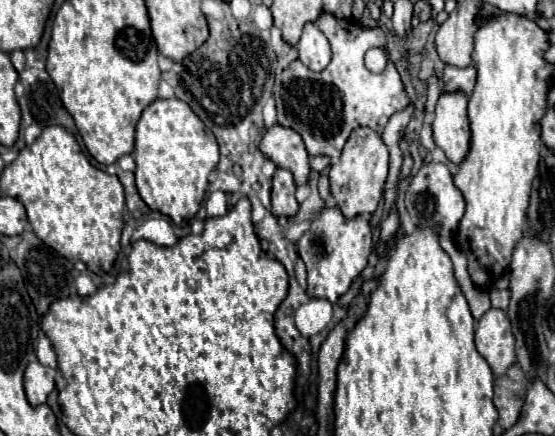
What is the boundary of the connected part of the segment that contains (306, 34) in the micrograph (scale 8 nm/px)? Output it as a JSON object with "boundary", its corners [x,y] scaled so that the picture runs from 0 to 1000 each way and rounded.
{"boundary":[[[560,50],[550,55],[542,92],[535,101],[535,115],[539,115],[539,138],[550,151],[557,151],[560,161],[568,161],[568,165],[582,161],[593,147],[593,138],[596,138],[596,110],[593,110],[589,87]]]}

